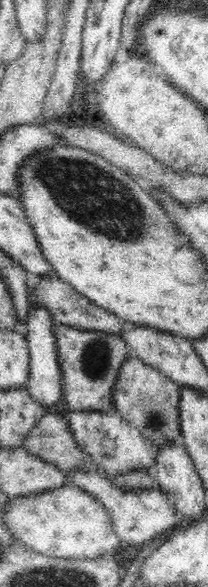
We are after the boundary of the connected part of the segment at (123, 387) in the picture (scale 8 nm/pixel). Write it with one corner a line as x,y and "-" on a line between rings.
131,355
120,366
116,384
112,386
112,404
115,412
126,422
138,427
144,439
154,446
162,444
184,445
180,431
180,385
162,374
158,369

